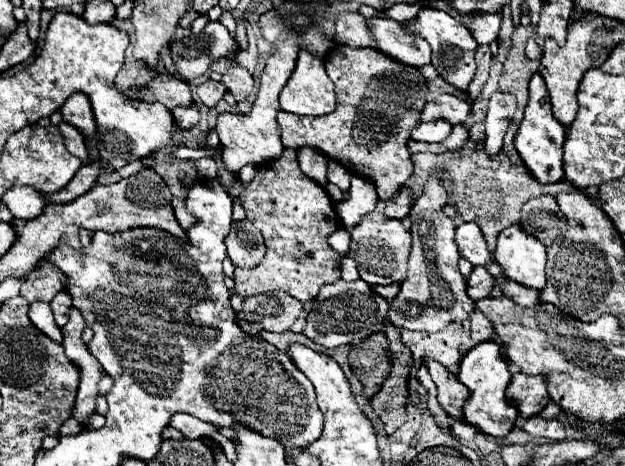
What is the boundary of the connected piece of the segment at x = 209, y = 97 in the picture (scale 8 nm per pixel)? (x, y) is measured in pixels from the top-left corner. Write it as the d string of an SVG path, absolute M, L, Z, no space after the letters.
M207 79L205 83L201 83L197 87L197 95L199 95L201 103L205 103L207 107L215 107L221 101L221 97L225 95L225 91L227 91L225 85L221 81L213 81L213 79Z

